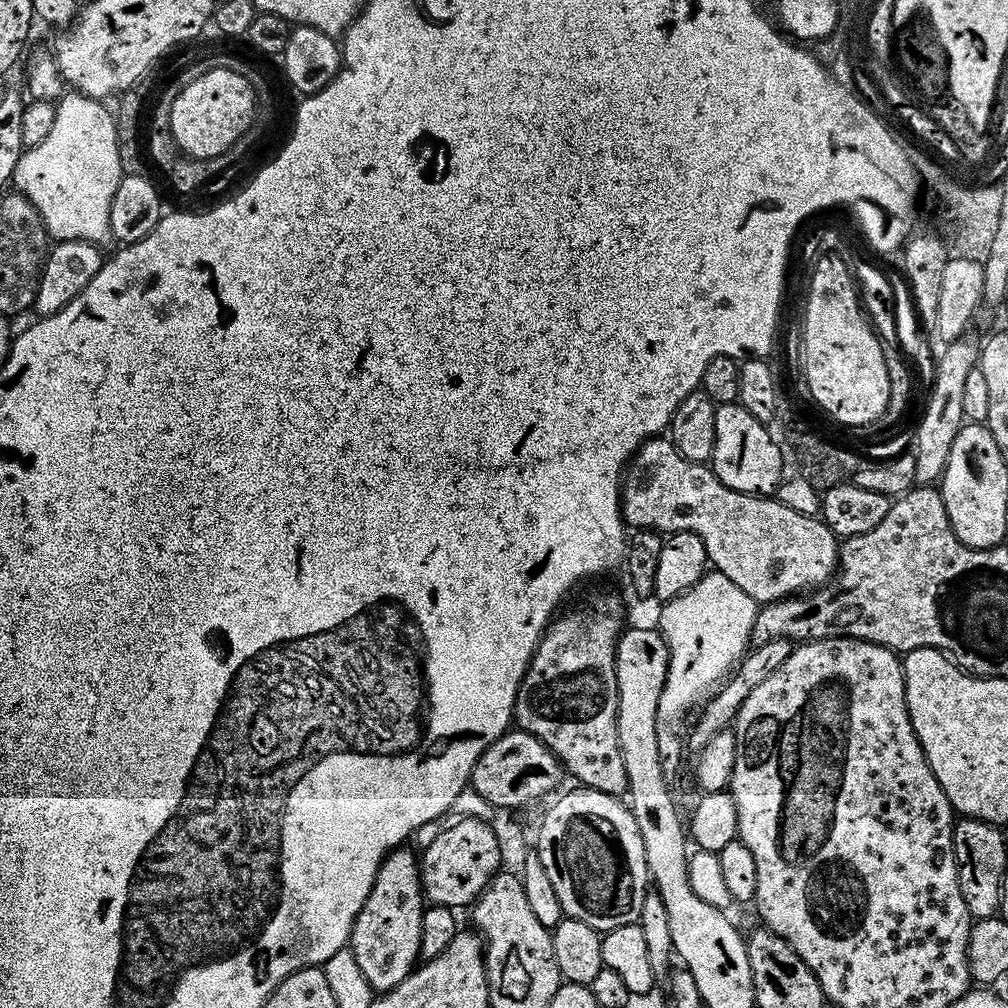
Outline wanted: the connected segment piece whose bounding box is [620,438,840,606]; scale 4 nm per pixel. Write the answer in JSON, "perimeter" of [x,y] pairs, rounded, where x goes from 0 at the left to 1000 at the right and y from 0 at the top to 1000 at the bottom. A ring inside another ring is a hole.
{"perimeter":[[[663,435],[640,437],[631,445],[630,453],[623,457],[615,482],[615,507],[620,521],[628,525],[646,524],[648,528],[656,530],[692,530],[692,534],[696,534],[700,542],[703,561],[709,566],[720,569],[720,573],[724,573],[724,577],[728,577],[732,585],[740,585],[740,589],[744,589],[744,593],[748,593],[754,601],[801,588],[821,578],[828,571],[833,555],[831,533],[822,526],[816,515],[810,513],[809,516],[770,495],[724,486],[724,482],[717,480],[706,469],[702,460],[677,454],[677,450],[673,450]]]}

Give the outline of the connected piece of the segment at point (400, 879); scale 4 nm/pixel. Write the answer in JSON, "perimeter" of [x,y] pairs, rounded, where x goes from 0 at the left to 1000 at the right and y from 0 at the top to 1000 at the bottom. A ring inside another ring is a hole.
{"perimeter":[[[408,840],[390,841],[377,862],[373,865],[371,879],[349,917],[347,939],[360,969],[369,979],[370,985],[386,984],[392,976],[406,968],[417,952],[417,936],[419,935],[419,907],[423,900],[421,880],[417,878],[417,859],[415,849]]]}

